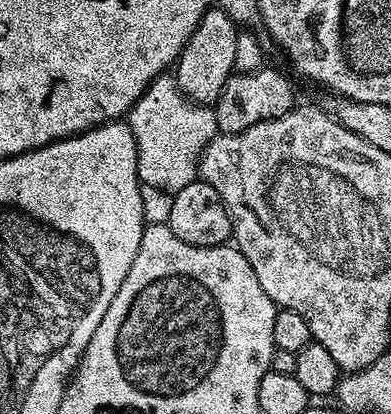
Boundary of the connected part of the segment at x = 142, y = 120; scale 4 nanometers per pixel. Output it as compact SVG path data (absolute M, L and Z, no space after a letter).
M167 72L149 84L146 92L133 104L125 121L135 137L140 183L148 191L164 190L167 196L175 195L185 188L185 184L199 178L199 158L219 133L214 109L190 102Z

